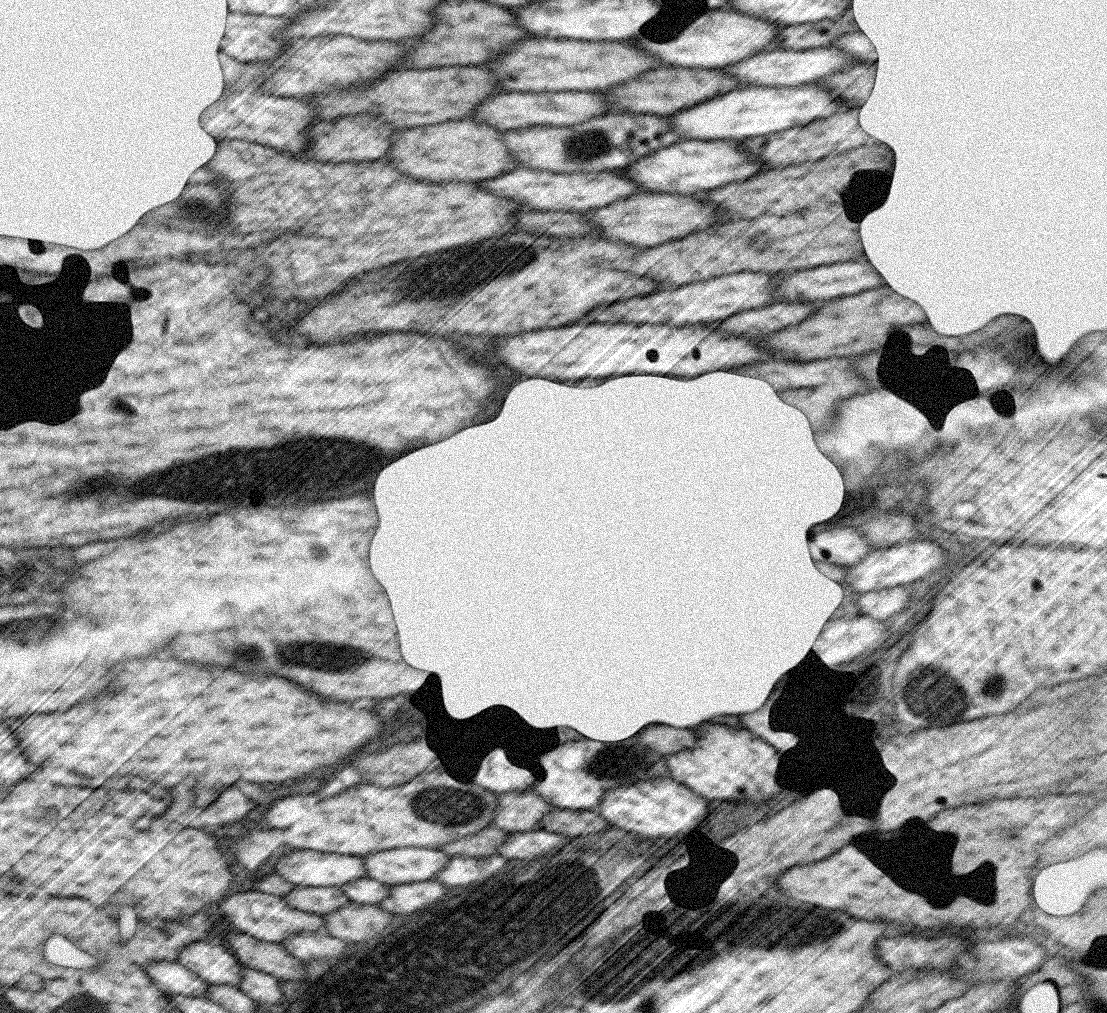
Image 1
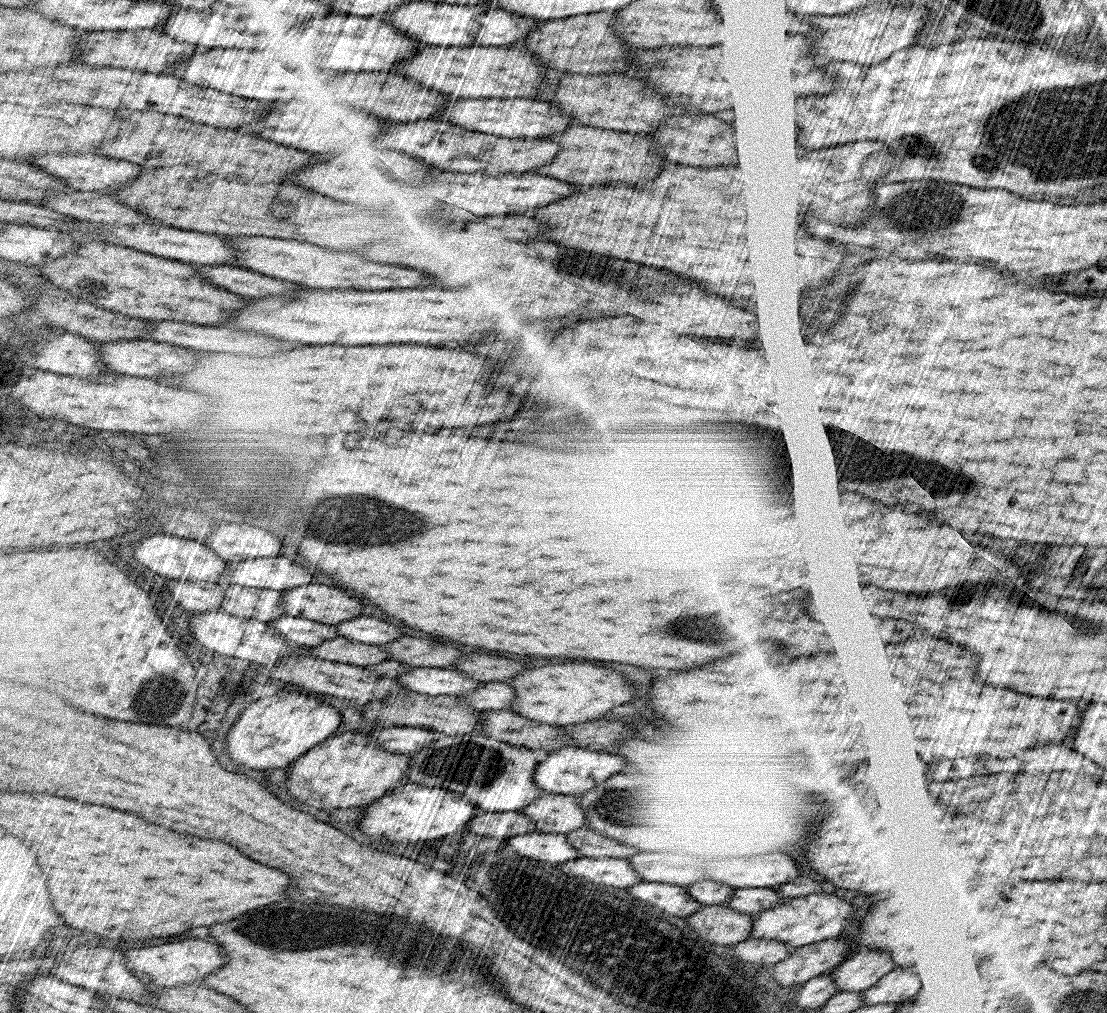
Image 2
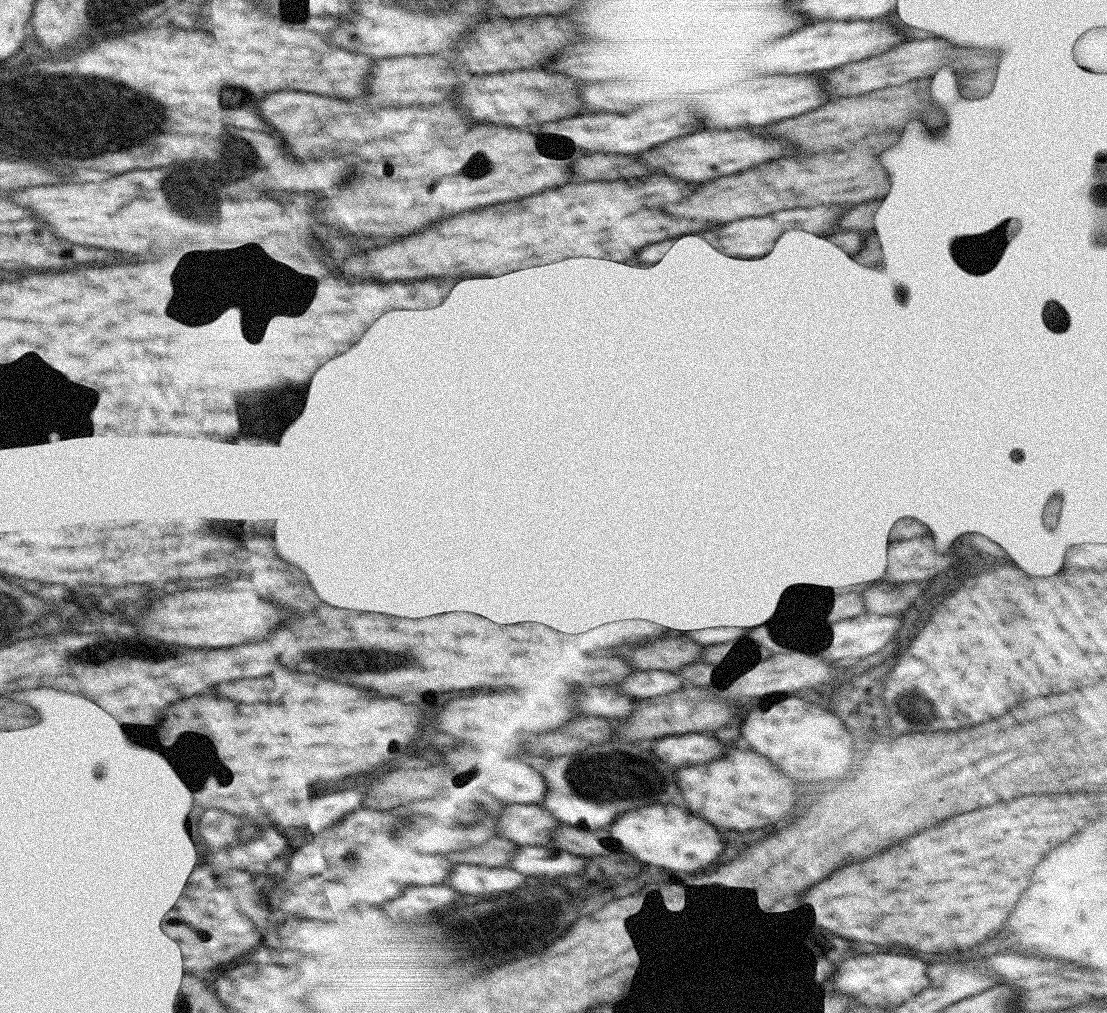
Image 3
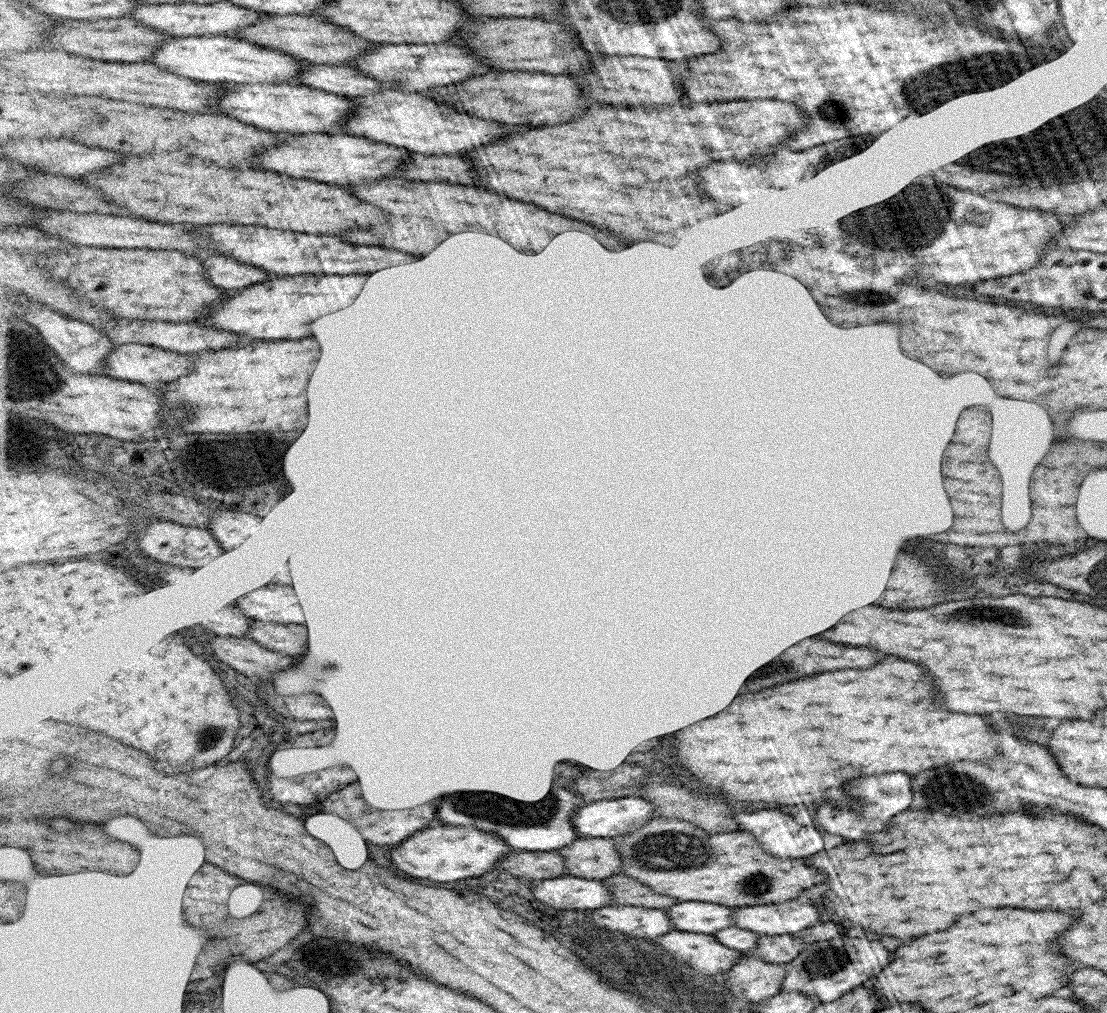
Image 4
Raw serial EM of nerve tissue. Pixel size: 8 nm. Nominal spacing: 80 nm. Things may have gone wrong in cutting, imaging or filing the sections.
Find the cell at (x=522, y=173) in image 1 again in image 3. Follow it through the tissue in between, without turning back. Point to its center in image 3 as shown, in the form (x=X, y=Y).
(x=617, y=133)

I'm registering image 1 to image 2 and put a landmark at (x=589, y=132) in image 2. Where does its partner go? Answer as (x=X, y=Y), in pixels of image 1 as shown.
(x=485, y=123)

